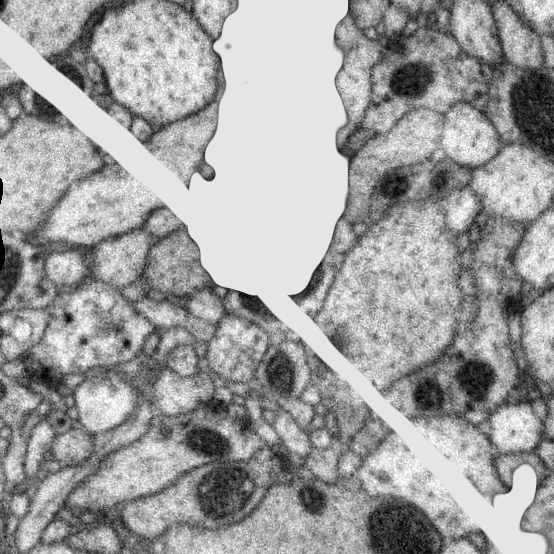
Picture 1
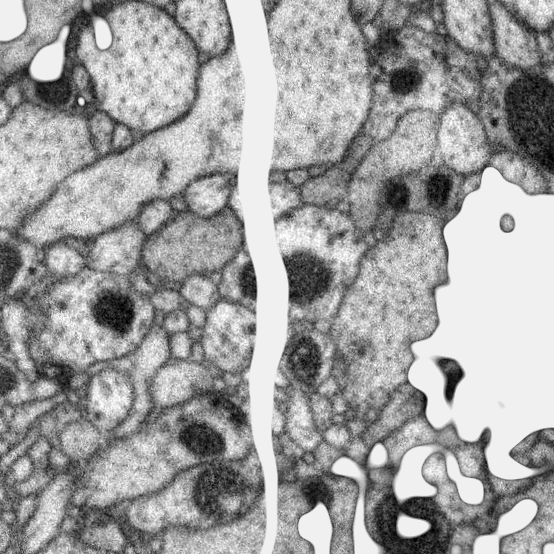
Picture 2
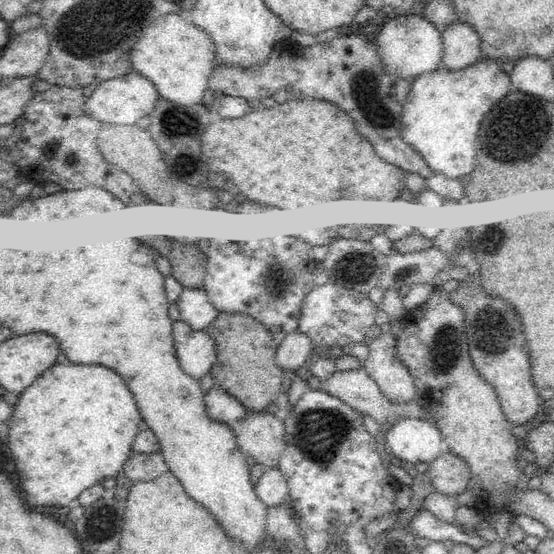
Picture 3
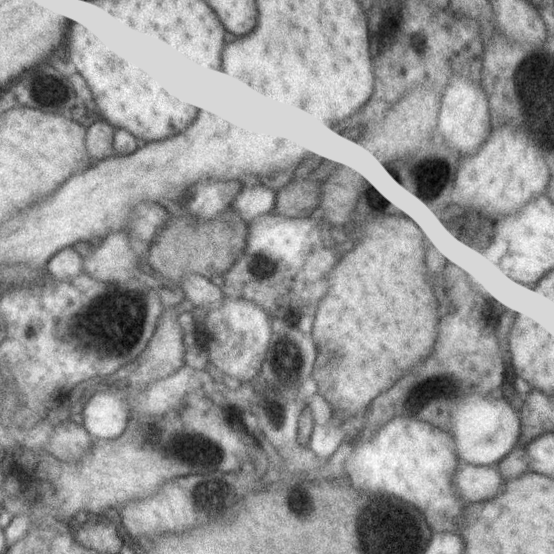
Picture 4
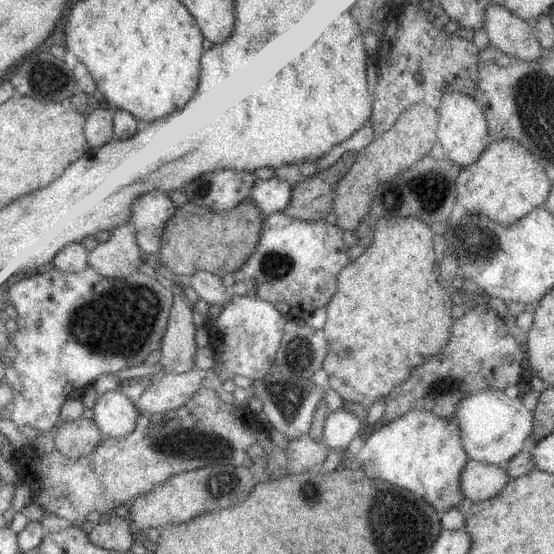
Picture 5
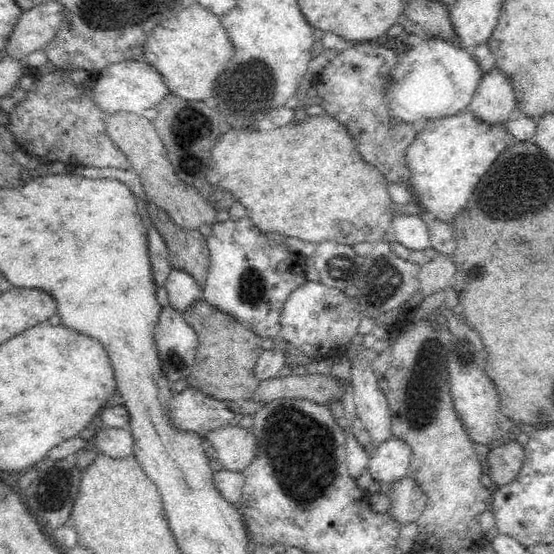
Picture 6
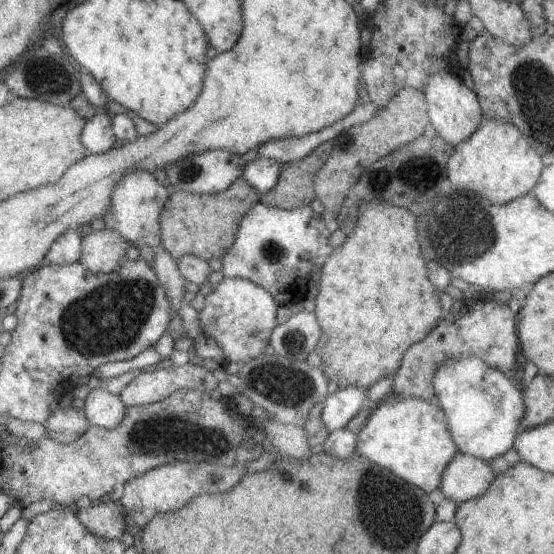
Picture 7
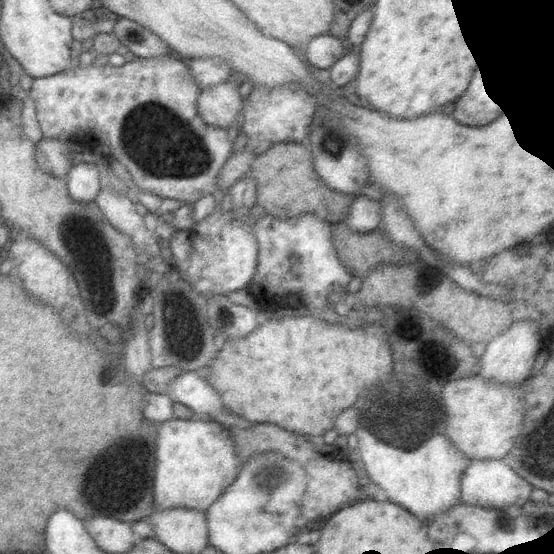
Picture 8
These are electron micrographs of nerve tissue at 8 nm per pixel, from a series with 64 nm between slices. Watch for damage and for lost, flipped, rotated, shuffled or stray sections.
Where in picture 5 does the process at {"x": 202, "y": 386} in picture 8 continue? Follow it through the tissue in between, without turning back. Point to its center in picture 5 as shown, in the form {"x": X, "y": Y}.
{"x": 341, "y": 428}

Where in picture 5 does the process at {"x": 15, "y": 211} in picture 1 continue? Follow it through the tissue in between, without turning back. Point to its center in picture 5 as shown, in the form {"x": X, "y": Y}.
{"x": 31, "y": 144}

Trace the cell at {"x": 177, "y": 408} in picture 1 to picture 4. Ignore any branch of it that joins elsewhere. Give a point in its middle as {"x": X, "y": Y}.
{"x": 159, "y": 398}

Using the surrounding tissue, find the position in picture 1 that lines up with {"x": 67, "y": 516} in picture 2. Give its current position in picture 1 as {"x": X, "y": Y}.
{"x": 56, "y": 516}

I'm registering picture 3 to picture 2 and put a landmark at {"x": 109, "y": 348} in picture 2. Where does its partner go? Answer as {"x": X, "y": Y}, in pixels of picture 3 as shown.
{"x": 358, "y": 436}

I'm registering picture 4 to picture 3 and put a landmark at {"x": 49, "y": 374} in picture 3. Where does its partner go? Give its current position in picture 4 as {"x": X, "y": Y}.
{"x": 216, "y": 25}

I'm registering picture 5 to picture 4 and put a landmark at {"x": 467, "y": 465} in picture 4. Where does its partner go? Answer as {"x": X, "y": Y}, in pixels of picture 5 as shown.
{"x": 478, "y": 463}

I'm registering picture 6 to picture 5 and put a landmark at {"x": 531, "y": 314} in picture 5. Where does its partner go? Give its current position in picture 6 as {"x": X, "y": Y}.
{"x": 325, "y": 35}

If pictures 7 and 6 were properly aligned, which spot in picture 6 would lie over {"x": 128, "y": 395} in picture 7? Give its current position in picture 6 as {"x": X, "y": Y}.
{"x": 379, "y": 438}

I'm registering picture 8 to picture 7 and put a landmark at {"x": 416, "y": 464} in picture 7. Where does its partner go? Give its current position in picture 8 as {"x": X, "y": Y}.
{"x": 173, "y": 483}

